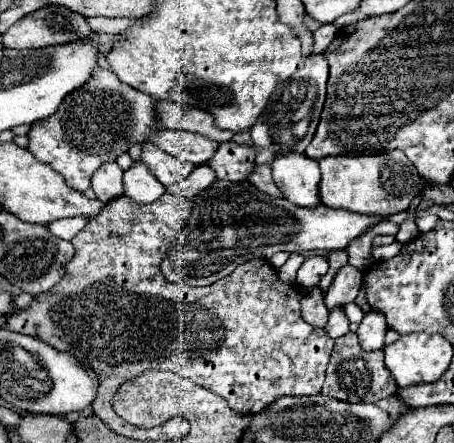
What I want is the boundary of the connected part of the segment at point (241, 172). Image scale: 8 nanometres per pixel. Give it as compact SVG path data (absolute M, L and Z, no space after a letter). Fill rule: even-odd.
M233 141L221 143L209 165L215 169L219 179L233 183L247 181L255 171L255 149L249 145L237 145Z

